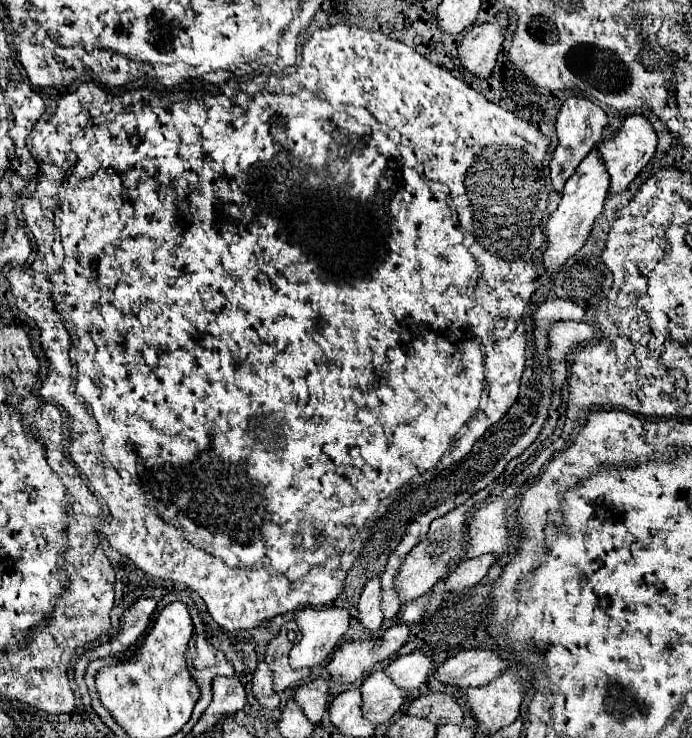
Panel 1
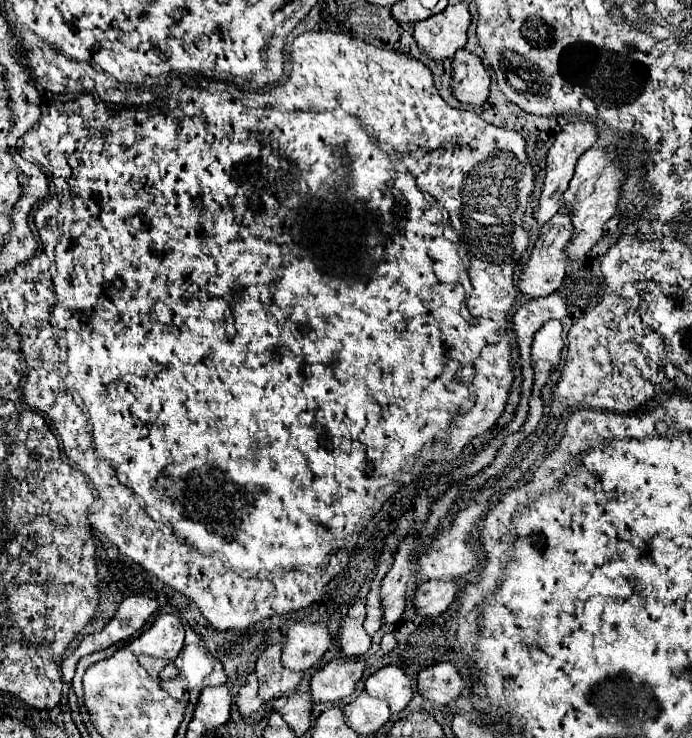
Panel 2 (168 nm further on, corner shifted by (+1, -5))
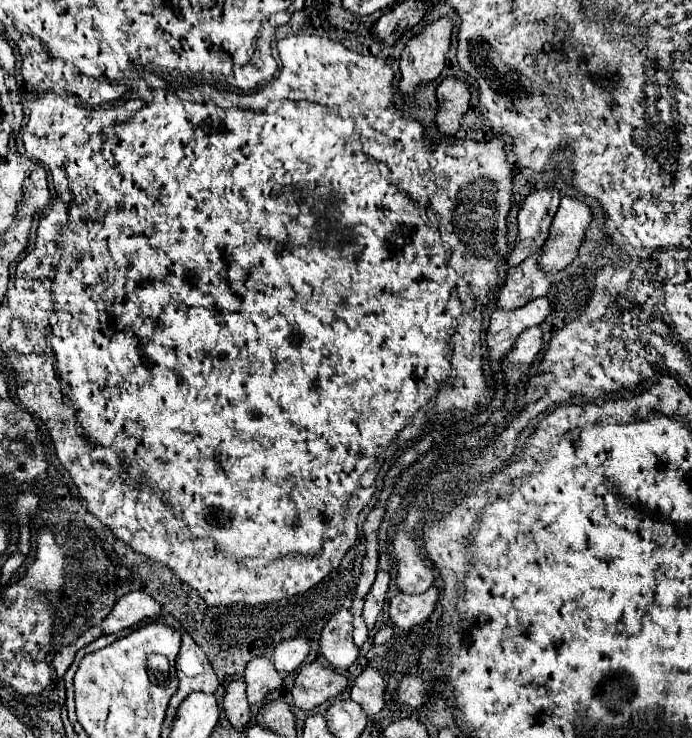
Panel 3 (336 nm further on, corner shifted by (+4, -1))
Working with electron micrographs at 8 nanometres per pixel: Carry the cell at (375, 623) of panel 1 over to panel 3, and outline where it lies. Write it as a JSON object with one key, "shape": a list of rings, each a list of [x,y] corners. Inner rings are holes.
{"shape":[[[348,609],[338,611],[322,629],[320,649],[326,661],[338,669],[350,667],[358,657],[358,647],[352,641],[352,613]]]}

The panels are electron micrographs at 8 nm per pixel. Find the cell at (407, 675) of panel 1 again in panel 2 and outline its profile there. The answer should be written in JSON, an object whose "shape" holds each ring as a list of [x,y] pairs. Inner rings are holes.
{"shape":[[[389,665],[367,677],[365,691],[371,697],[385,699],[391,713],[399,713],[413,697],[413,679],[403,669]]]}

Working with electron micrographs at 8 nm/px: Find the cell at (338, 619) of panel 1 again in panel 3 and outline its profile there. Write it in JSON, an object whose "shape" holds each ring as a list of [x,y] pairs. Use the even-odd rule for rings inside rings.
{"shape":[[[308,637],[284,639],[274,649],[274,655],[272,655],[274,667],[280,673],[292,673],[304,663],[308,653],[310,653],[310,639]]]}

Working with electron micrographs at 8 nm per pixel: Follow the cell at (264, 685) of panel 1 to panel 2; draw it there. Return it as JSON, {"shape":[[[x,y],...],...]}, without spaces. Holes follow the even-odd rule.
{"shape":[[[249,673],[247,683],[237,693],[237,711],[243,717],[253,719],[253,721],[261,721],[265,717],[263,701],[257,695],[257,677],[255,677],[255,673]]]}

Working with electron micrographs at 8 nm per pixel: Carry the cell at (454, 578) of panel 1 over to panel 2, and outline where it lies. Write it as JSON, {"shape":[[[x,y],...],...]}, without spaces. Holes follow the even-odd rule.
{"shape":[[[425,581],[417,587],[413,595],[413,607],[421,617],[441,615],[459,591],[457,581]]]}

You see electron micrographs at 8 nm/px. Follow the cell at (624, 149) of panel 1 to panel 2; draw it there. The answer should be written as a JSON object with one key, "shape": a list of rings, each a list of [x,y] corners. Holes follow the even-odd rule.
{"shape":[[[589,149],[577,161],[575,175],[569,183],[569,189],[563,193],[563,205],[569,211],[575,229],[565,249],[565,255],[571,261],[577,261],[591,251],[591,247],[601,239],[605,221],[611,219],[611,215],[615,215],[617,211],[619,187],[625,177],[623,167],[617,163],[617,157],[619,153],[615,149]]]}

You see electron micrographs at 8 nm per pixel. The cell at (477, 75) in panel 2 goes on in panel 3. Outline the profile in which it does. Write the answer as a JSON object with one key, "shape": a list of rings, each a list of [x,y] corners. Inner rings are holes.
{"shape":[[[446,77],[438,85],[436,95],[440,101],[436,123],[446,135],[454,135],[460,129],[462,117],[470,109],[470,83],[456,77]]]}

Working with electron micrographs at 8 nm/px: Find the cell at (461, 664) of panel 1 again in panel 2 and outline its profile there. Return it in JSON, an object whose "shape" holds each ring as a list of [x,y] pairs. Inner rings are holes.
{"shape":[[[451,663],[431,665],[417,677],[417,693],[435,705],[447,705],[455,701],[463,687],[463,677]]]}

